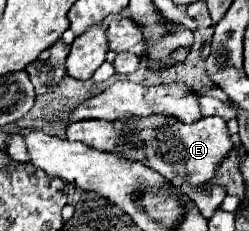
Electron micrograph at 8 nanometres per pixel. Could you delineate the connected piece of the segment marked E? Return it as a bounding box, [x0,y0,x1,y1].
[66,114,232,186]

